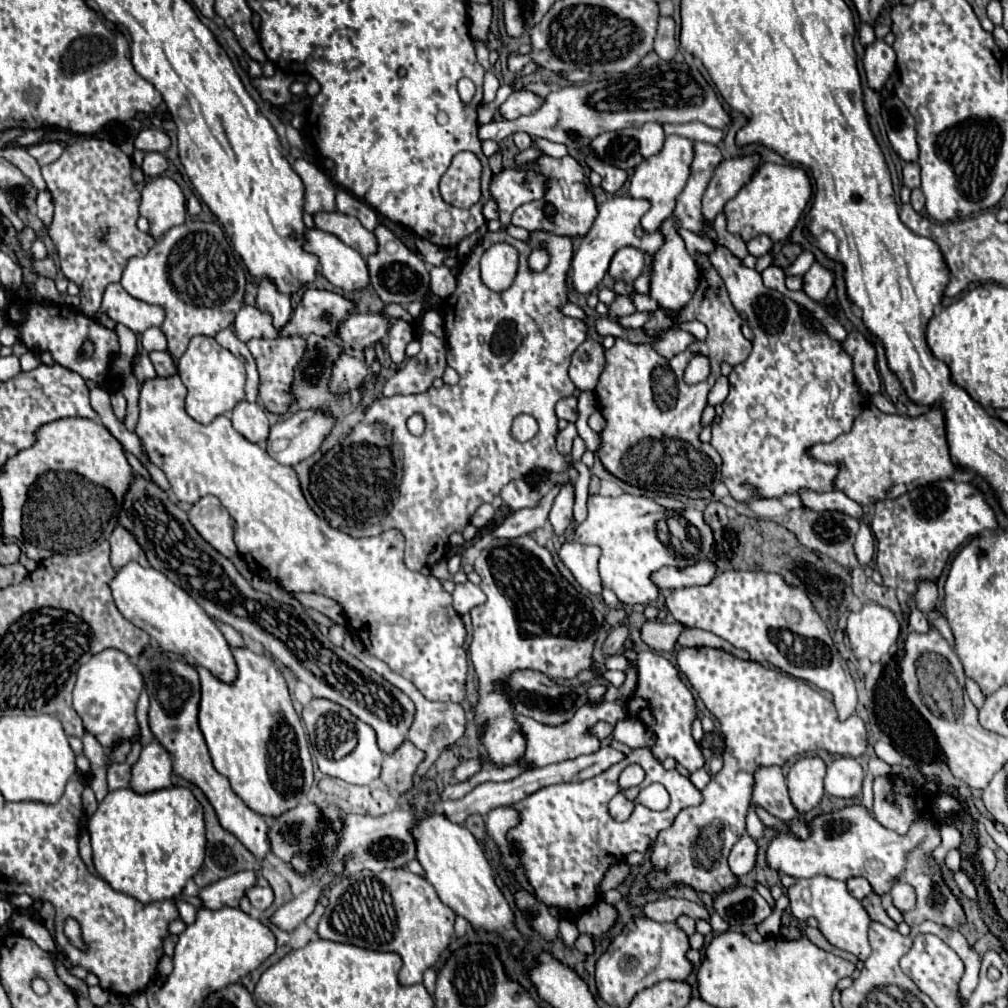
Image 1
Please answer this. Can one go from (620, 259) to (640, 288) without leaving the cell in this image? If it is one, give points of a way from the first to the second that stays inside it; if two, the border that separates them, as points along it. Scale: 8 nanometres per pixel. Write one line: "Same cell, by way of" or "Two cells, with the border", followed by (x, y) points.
Two cells, with the border (633, 283), (643, 273), (644, 267), (646, 267), (648, 263)

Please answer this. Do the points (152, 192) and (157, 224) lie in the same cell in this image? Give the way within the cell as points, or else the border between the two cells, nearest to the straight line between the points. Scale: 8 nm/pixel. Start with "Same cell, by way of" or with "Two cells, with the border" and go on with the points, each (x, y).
Same cell, by way of (152, 208)

